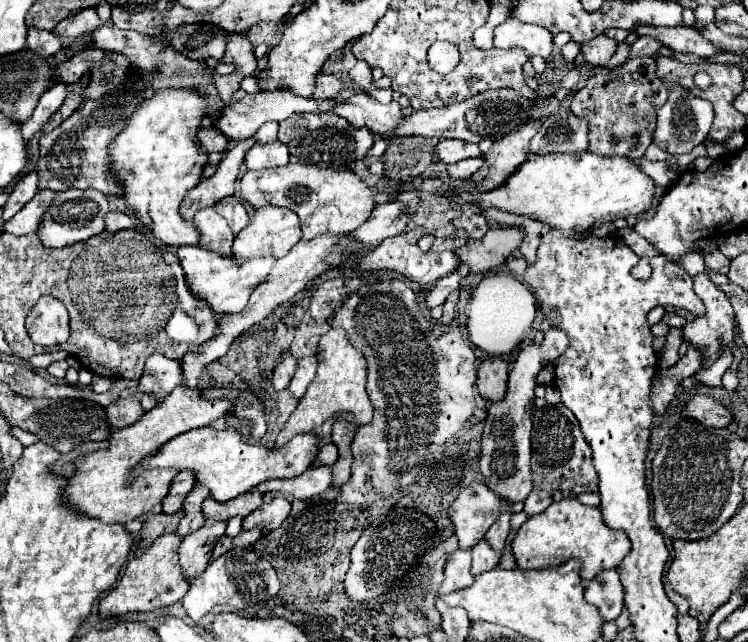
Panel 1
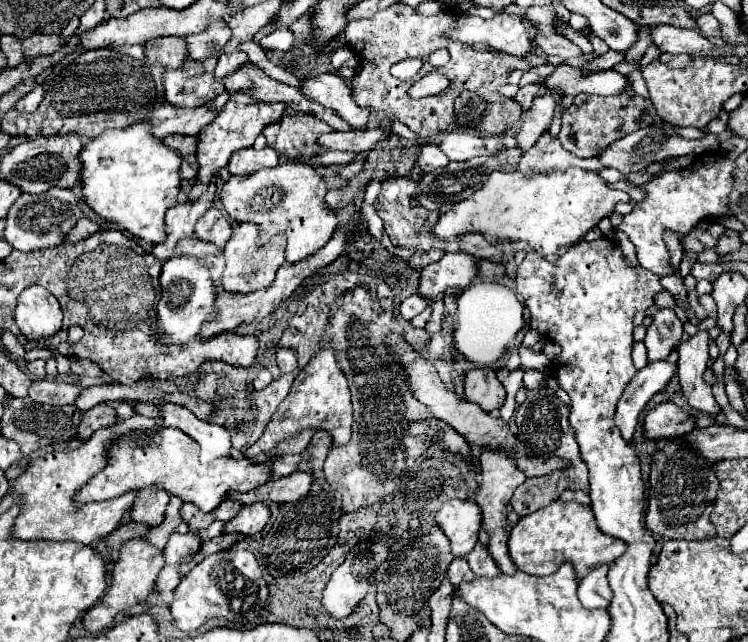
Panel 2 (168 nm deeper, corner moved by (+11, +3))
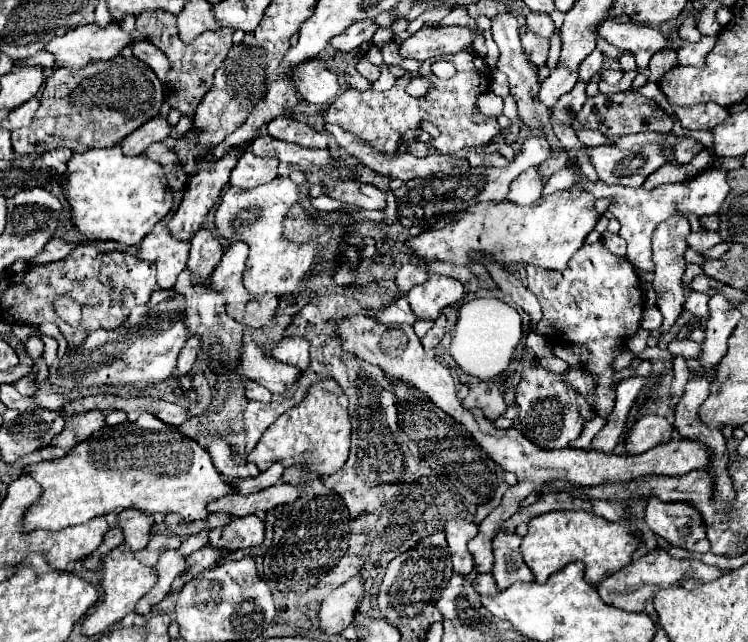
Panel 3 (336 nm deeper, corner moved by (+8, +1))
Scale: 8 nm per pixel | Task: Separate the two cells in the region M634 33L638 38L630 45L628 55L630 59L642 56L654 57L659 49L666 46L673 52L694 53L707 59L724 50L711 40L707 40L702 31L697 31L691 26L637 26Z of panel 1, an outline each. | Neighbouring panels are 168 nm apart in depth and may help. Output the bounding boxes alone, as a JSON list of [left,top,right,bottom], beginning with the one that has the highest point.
[[634,26,724,59],[628,36,666,59]]

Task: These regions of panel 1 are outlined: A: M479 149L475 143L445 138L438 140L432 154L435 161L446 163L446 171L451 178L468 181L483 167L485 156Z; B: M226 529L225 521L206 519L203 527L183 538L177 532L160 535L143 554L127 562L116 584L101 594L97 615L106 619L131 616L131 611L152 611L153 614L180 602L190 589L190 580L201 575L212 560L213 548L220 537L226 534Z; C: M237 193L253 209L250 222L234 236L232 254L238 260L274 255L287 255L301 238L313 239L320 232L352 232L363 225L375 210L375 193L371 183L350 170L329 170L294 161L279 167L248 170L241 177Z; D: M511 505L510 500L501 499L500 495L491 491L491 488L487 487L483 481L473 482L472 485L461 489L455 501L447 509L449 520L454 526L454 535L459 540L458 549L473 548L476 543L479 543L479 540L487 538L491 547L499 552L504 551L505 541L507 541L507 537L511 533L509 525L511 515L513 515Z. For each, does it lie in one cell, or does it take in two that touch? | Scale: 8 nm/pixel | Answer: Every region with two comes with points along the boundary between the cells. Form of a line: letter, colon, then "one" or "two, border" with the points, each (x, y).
A: two, border (482, 156), (465, 158), (447, 166)
B: two, border (182, 538), (177, 552), (180, 566), (189, 580)
C: two, border (253, 210), (264, 204), (271, 203), (288, 206), (299, 219), (299, 226), (303, 237)
D: two, border (504, 500), (494, 521), (483, 535), (484, 537)

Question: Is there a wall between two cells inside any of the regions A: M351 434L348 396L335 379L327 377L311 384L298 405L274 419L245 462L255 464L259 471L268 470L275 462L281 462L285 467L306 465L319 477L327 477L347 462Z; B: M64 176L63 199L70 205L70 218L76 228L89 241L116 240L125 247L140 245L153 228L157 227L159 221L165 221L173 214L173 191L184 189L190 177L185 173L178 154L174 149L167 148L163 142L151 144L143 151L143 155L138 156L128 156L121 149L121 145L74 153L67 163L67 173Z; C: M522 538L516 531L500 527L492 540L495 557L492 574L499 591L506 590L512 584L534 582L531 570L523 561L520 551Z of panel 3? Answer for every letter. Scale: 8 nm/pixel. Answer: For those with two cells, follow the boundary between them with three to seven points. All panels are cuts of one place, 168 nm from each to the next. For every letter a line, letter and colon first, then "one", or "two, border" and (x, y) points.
A: one
B: two, border (143, 155), (158, 161), (163, 166), (163, 176), (166, 185), (172, 191)
C: one

